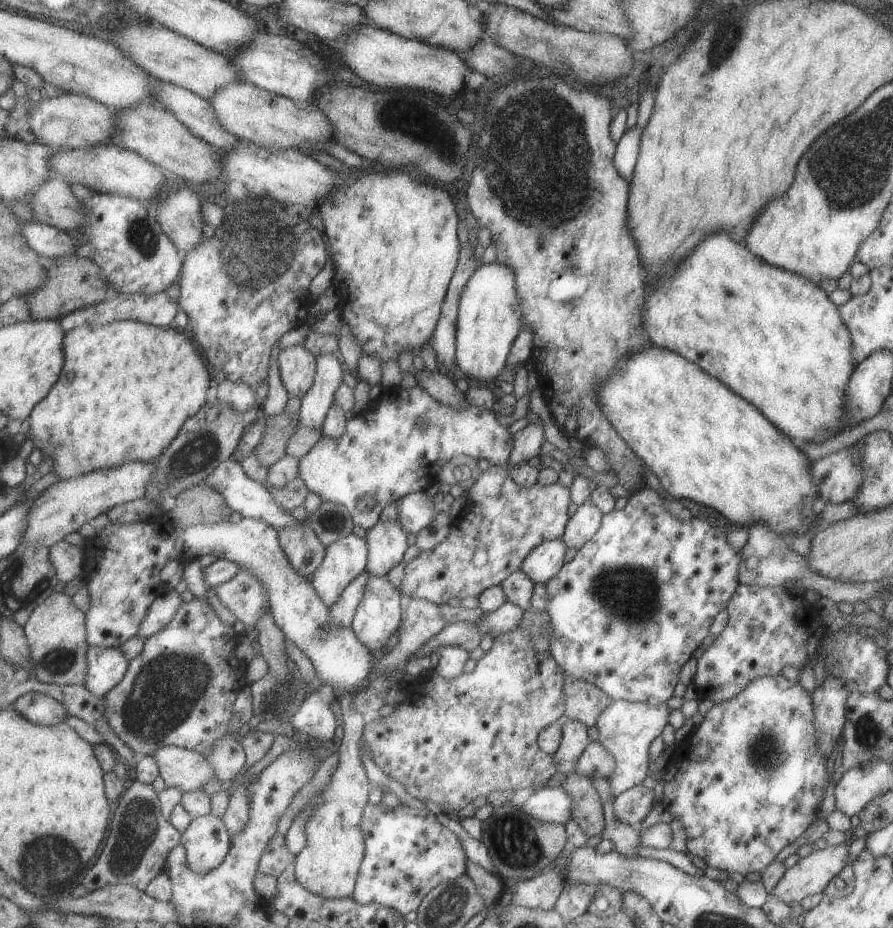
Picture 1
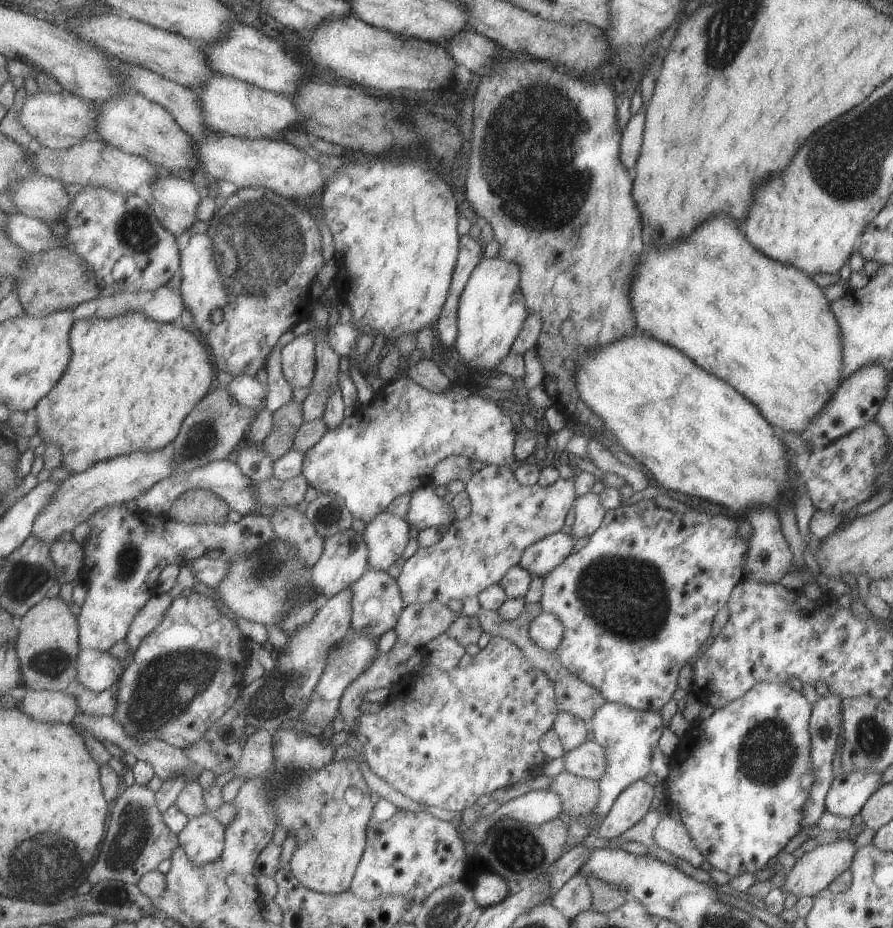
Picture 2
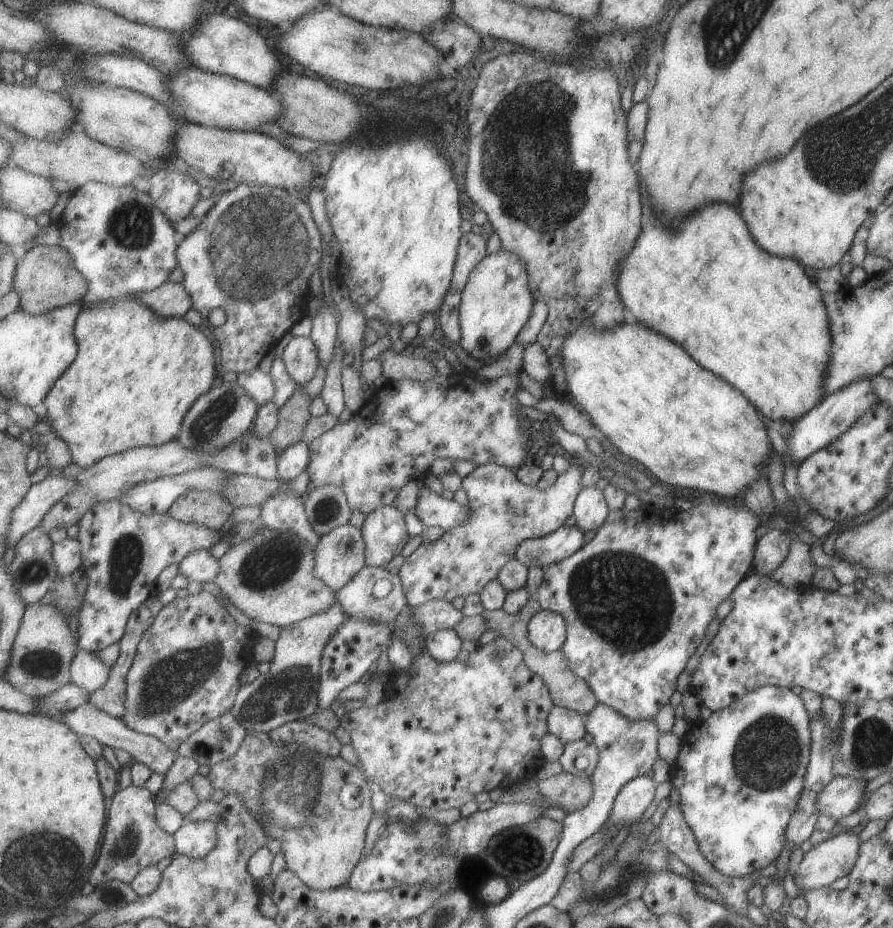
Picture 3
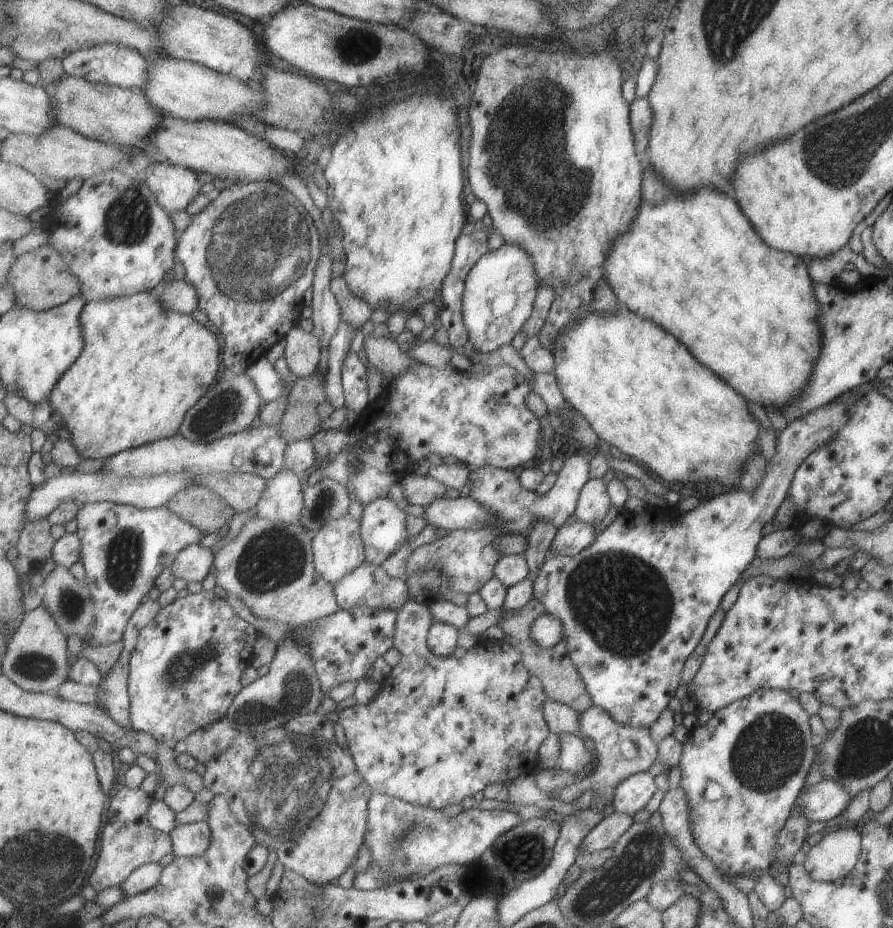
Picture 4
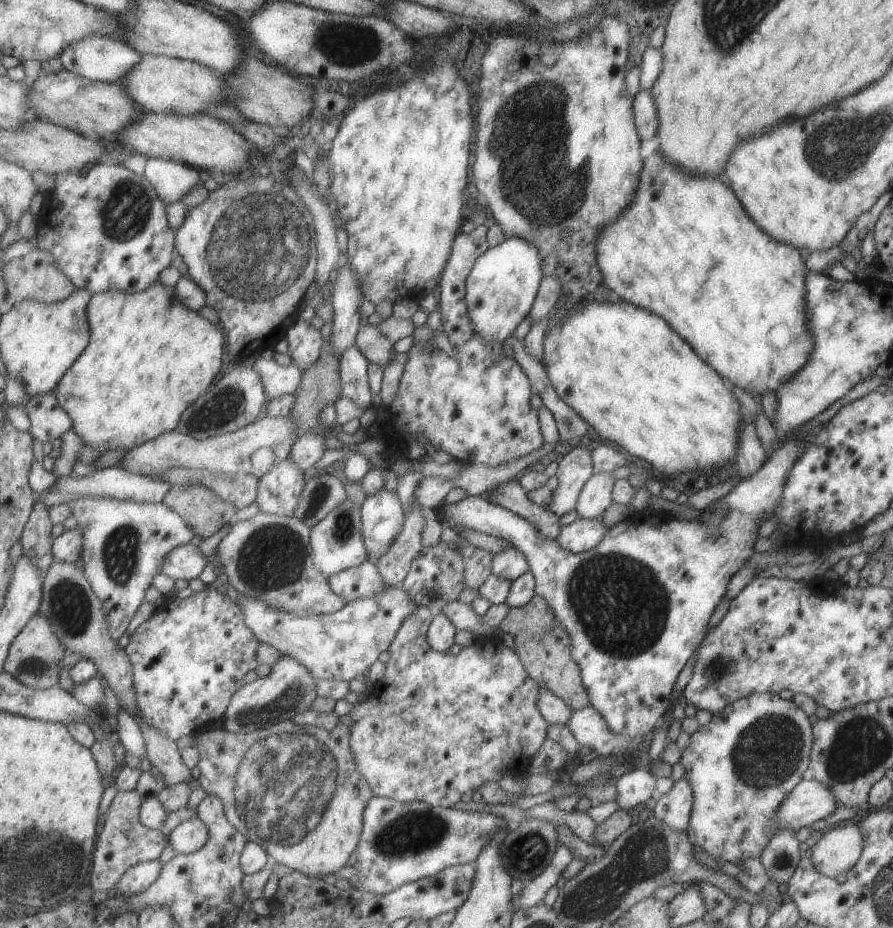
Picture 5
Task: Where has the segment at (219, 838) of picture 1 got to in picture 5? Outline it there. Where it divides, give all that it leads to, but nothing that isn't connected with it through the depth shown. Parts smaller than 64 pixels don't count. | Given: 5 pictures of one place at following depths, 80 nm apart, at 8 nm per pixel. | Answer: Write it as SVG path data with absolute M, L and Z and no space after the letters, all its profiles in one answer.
M199 816L180 824L170 834L170 844L175 853L194 853L200 851L210 839L208 824Z

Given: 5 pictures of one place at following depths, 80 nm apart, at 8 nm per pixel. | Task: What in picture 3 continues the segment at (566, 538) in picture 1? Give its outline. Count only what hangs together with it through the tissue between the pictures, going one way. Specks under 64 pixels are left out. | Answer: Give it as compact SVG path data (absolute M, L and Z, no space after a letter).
M594 486L583 487L576 498L576 507L573 508L575 526L584 533L599 528L608 516L608 505L602 490Z

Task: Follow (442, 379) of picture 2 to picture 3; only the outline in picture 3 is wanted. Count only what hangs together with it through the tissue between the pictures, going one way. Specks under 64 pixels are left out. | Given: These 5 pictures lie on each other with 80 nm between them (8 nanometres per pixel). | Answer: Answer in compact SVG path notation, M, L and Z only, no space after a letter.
M391 348L378 356L382 360L383 374L396 382L401 379L428 381L438 377L437 368L429 359L417 358L404 350L397 354Z

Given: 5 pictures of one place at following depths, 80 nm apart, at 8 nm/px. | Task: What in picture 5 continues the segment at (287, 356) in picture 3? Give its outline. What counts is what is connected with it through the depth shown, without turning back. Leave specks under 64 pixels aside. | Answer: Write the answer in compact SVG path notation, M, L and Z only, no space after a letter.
M299 320L288 330L287 340L290 342L287 354L302 371L310 369L321 358L323 336L309 322Z

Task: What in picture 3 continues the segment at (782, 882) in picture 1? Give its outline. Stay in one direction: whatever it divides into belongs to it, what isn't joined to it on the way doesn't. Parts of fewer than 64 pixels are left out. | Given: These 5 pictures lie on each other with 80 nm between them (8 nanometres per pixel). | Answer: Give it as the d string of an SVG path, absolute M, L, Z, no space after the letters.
M838 830L831 837L813 845L797 863L793 882L799 891L828 886L848 875L855 864L860 842L855 833Z

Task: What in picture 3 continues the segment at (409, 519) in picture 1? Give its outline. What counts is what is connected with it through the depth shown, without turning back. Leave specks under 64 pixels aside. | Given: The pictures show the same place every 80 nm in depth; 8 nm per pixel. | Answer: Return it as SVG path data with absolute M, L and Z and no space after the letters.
M426 485L421 489L414 513L423 526L441 526L447 531L472 519L471 506L466 508L453 499L445 499Z

